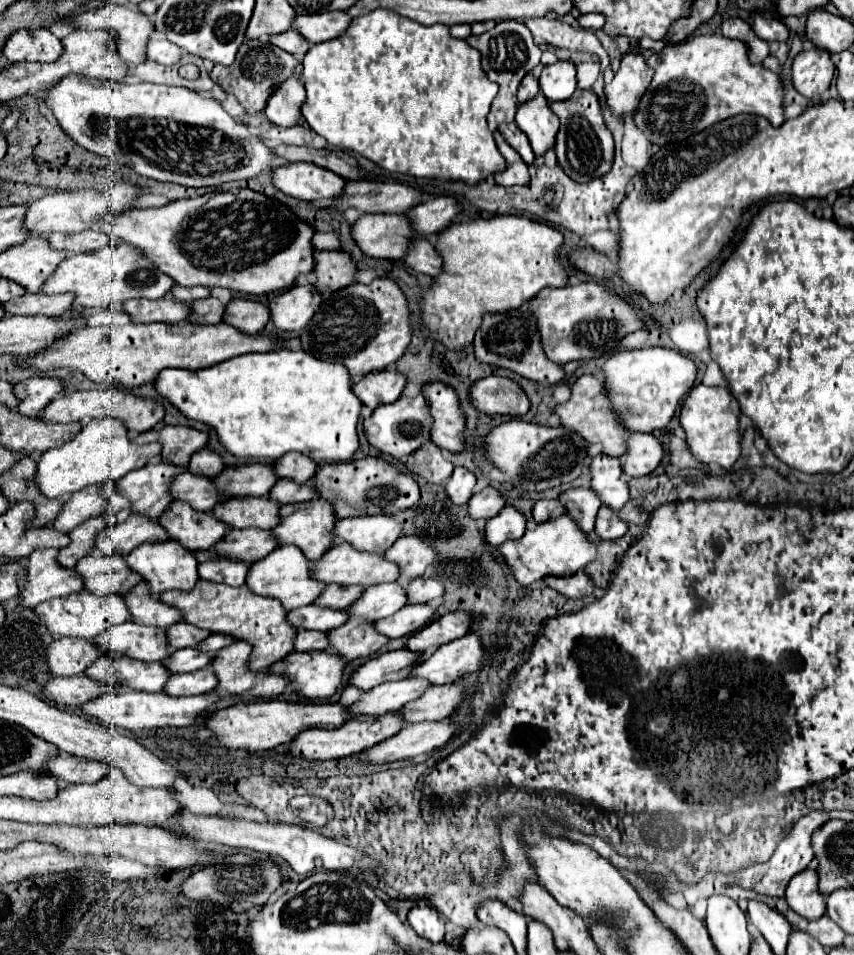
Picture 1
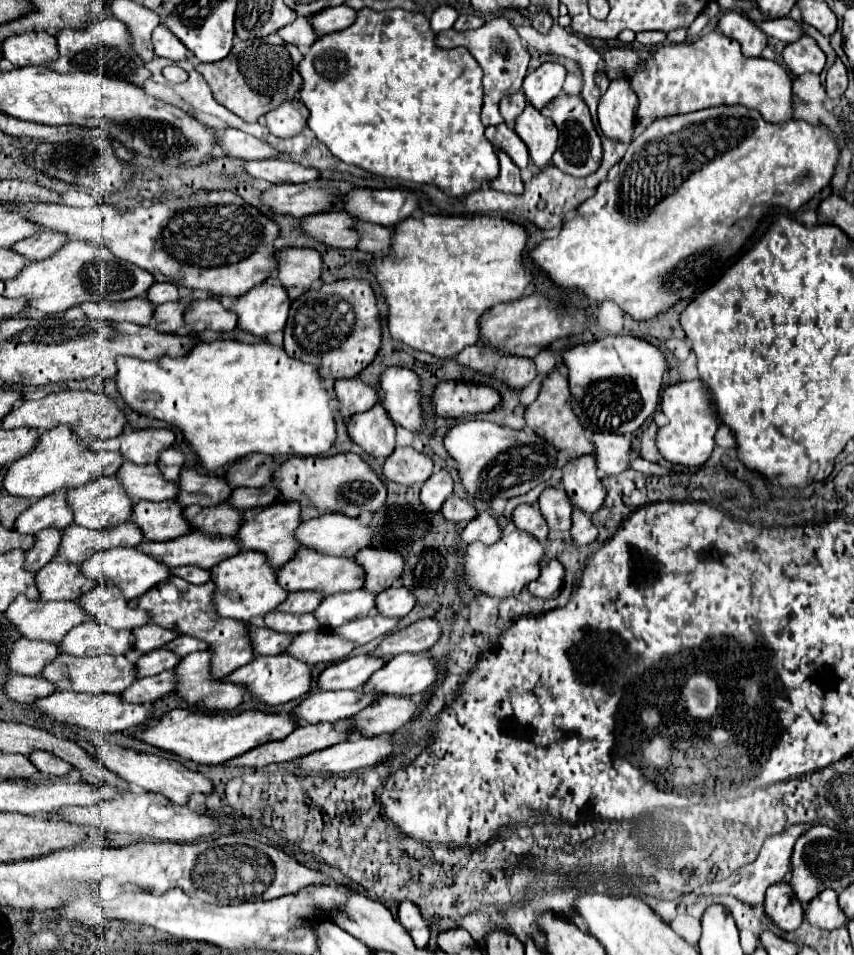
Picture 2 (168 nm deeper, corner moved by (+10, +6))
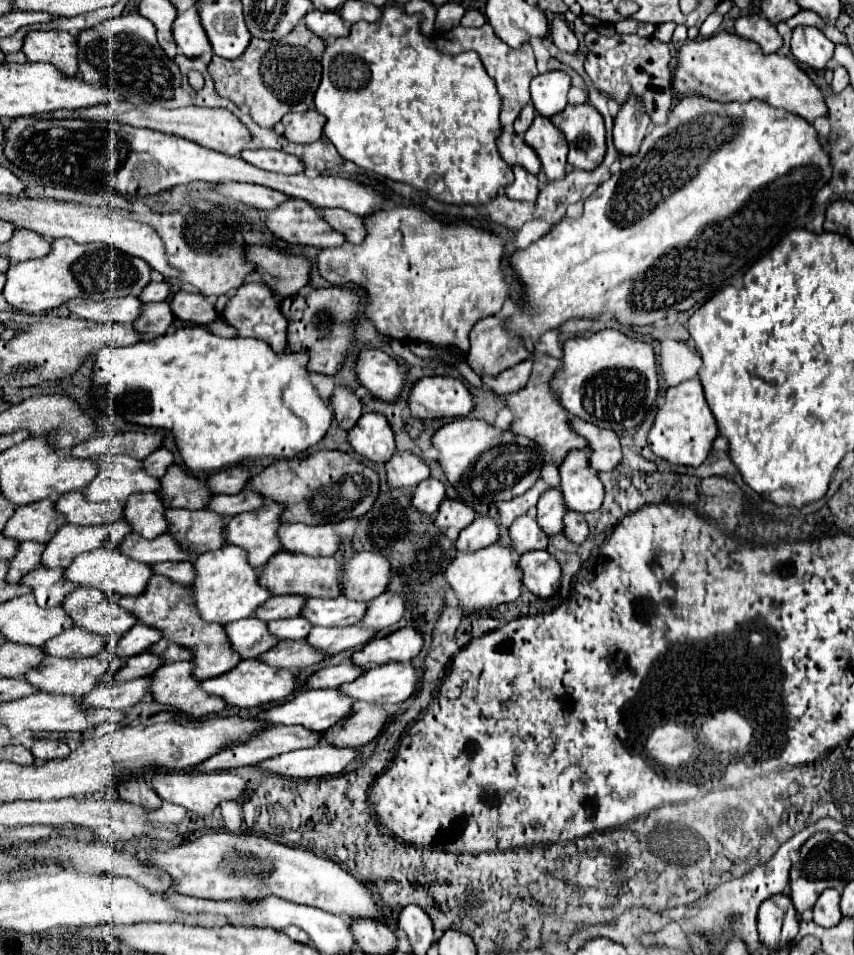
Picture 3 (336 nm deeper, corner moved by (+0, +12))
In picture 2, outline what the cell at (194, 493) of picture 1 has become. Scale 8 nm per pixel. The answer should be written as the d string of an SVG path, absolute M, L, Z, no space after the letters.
M123 462L115 476L117 476L117 480L121 480L121 486L125 488L125 492L129 492L133 502L137 502L137 500L151 500L151 502L171 500L179 492L175 482L163 480L163 476L155 464L139 466L133 462Z

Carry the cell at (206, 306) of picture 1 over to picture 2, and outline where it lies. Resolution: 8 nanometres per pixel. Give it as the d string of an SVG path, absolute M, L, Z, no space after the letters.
M169 302L169 304L159 304L155 308L155 330L157 332L175 332L177 328L181 328L183 322L183 312L185 312L185 304L181 302Z

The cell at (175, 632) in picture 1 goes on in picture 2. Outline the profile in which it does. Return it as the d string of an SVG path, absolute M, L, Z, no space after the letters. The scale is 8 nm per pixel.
M145 624L133 630L133 650L147 654L151 650L163 648L167 642L171 642L173 638L177 638L177 634L173 630L155 626L155 624Z

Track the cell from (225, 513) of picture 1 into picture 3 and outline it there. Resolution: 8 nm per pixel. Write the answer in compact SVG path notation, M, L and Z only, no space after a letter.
M169 508L167 520L171 522L169 532L193 554L223 548L225 542L225 518L209 508L185 510Z

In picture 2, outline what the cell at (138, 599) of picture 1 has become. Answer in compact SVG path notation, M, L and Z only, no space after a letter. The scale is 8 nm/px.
M97 584L85 596L77 598L77 604L97 622L115 630L133 630L149 622L143 610L127 606L123 594L109 584Z

